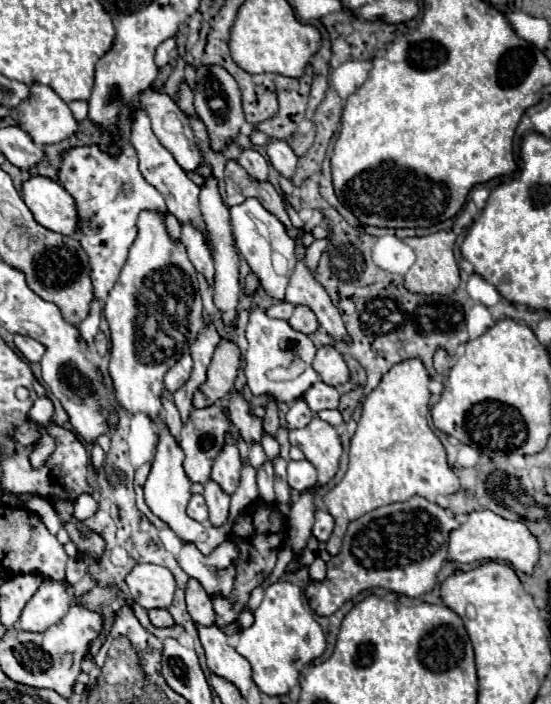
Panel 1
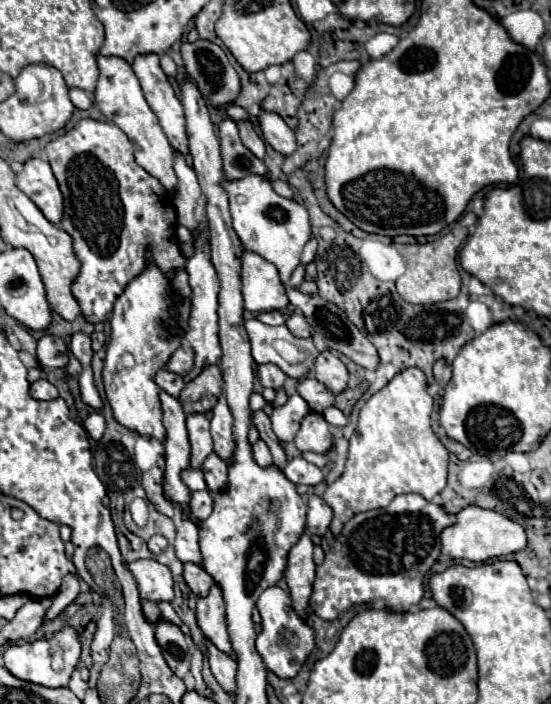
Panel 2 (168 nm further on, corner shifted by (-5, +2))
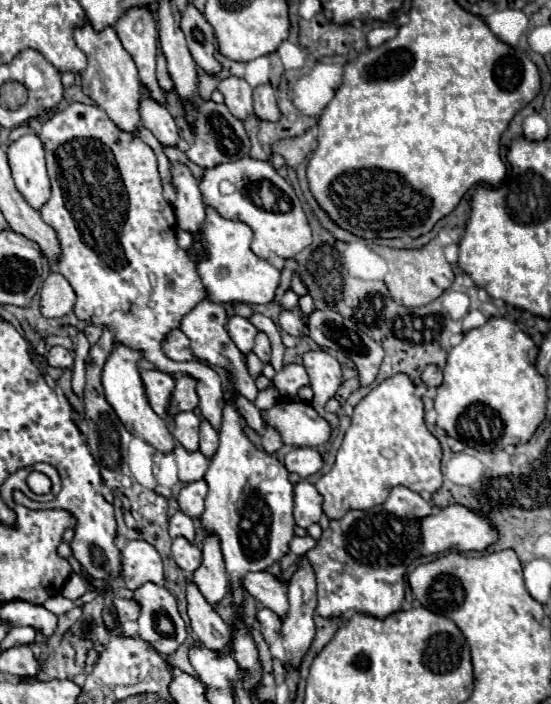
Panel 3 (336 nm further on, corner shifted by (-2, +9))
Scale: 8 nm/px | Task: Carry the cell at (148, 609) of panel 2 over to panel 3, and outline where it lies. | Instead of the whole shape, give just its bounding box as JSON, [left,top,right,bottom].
[112,597,140,623]

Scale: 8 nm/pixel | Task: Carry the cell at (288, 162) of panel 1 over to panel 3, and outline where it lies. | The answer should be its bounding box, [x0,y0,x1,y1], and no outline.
[254,85,280,119]

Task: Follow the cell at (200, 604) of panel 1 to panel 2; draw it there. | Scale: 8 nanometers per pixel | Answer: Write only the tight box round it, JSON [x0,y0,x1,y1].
[183,562,213,596]

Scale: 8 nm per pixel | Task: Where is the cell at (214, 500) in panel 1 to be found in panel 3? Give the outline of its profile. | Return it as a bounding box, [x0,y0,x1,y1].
[200,421,218,459]

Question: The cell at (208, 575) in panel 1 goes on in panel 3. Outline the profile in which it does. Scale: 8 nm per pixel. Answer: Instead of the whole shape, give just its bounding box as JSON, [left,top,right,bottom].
[170,511,196,543]

